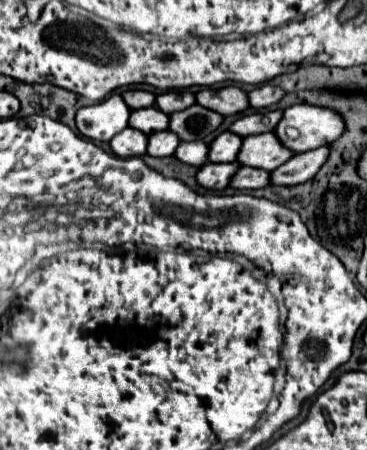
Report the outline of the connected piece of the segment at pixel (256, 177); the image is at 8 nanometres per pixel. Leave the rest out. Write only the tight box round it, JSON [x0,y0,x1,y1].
[230,168,272,190]

